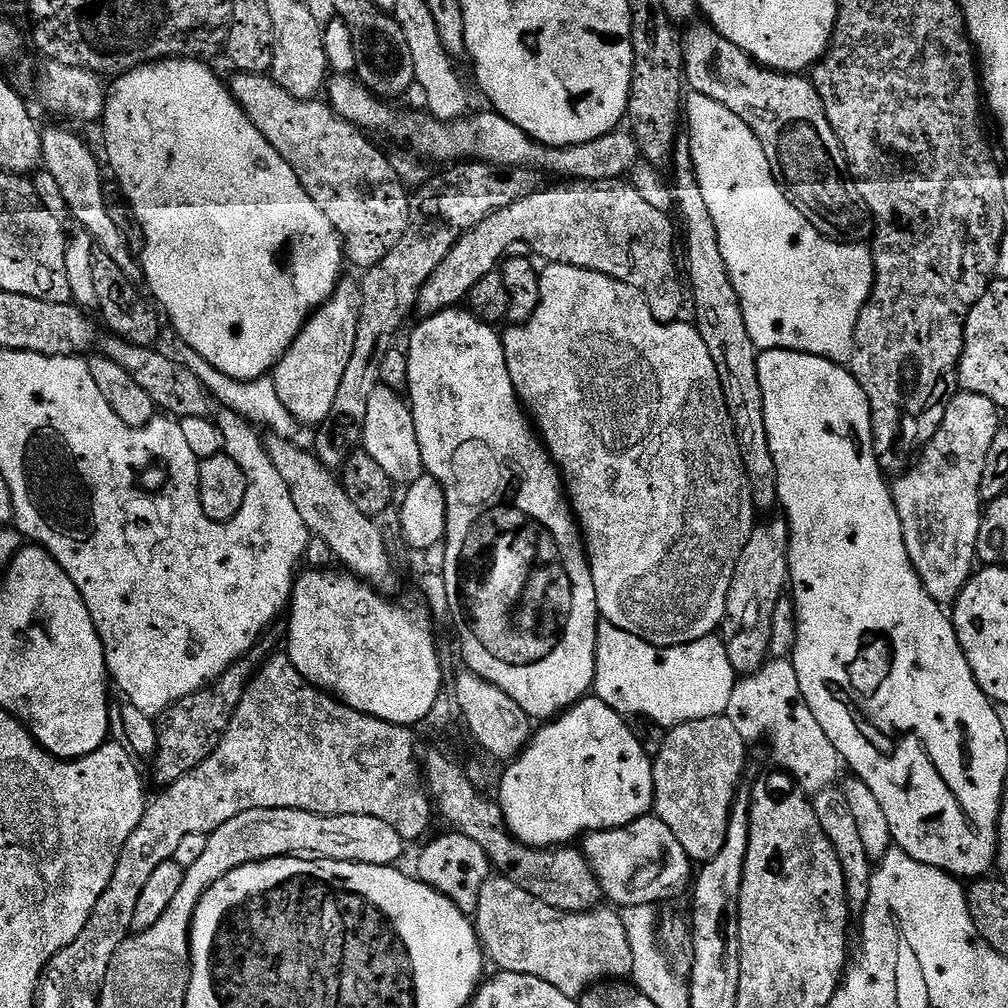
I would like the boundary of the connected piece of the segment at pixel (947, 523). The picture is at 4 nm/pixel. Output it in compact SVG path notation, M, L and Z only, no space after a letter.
M964 390L953 395L946 410L946 418L942 418L942 426L938 426L938 434L930 438L930 442L919 453L912 467L899 473L890 484L898 518L902 518L906 554L910 554L910 562L918 578L922 578L922 586L926 586L930 598L937 600L941 606L955 605L960 591L966 586L978 564L976 547L982 515L982 469L986 466L986 453L990 450L990 442L994 442L994 434L998 434L1002 426L1000 417L1001 410L996 408L994 402L990 402L990 398L984 398L982 394Z

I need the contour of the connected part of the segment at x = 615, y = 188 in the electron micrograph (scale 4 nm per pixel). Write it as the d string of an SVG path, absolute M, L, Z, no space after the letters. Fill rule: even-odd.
M627 179L619 180L573 180L560 182L557 188L541 187L539 192L530 194L514 206L506 206L494 214L490 214L474 230L466 232L456 243L454 250L446 254L442 266L430 274L426 286L416 298L416 312L427 318L445 312L447 308L463 305L468 294L478 286L478 281L486 278L486 274L497 271L498 265L509 255L515 244L529 244L533 252L542 254L550 264L578 266L586 270L594 270L598 274L606 274L618 282L626 282L626 286L634 286L648 300L650 310L658 322L670 324L681 319L680 311L686 304L686 284L682 279L682 268L676 265L676 248L678 252L678 228L672 225L672 216L667 212L650 206L638 194L638 190Z

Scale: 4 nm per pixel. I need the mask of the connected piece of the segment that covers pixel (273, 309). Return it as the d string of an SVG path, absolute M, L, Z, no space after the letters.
M169 58L166 60L157 60L151 64L143 64L140 68L135 68L129 72L125 72L123 76L117 76L111 81L110 87L106 92L104 101L104 115L102 117L102 125L104 124L104 148L108 151L108 164L112 167L111 174L114 180L120 184L124 199L128 201L128 207L132 209L132 215L135 223L140 223L140 228L144 231L144 256L142 252L142 267L144 270L143 283L148 284L148 288L152 291L151 299L162 309L163 315L168 315L167 323L171 329L176 332L179 341L184 343L193 350L196 350L202 358L210 362L216 370L221 371L224 375L229 375L232 379L238 380L256 380L267 377L275 368L276 363L286 354L286 350L294 342L294 338L302 330L302 326L312 316L317 308L323 306L332 296L332 291L336 289L336 285L342 279L340 267L346 264L346 253L344 250L344 242L340 239L339 234L334 230L334 226L330 226L330 218L326 218L326 214L322 214L322 210L318 210L318 206L314 206L314 198L310 198L310 194L306 194L306 190L302 190L302 182L298 182L298 174L294 174L294 170L290 170L290 166L286 162L286 158L282 158L282 154L278 154L278 150L274 150L274 146L269 140L261 134L258 126L254 126L254 122L250 122L250 118L242 110L242 106L232 96L232 89L227 83L220 81L220 76L211 68L211 63L205 62L200 58Z

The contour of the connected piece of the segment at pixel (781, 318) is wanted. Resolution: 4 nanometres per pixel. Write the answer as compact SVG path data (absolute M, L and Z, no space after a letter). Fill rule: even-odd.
M692 92L686 100L686 135L692 146L692 157L698 174L698 186L702 186L702 198L706 198L706 206L710 206L710 218L714 218L714 226L718 230L722 258L726 262L726 270L734 282L734 290L738 294L742 314L746 318L746 330L750 330L750 338L756 349L785 348L837 362L851 361L852 350L856 346L858 318L870 298L876 277L871 247L864 242L831 240L829 236L824 236L818 230L814 230L814 226L810 226L810 222L806 222L804 215L788 201L786 194L780 189L779 182L770 170L770 162L766 162L766 150L762 150L762 142L758 142L754 130L750 130L750 126L746 126L746 122L742 122L742 118L738 118L738 114L726 110L726 106L722 106L722 102L714 102L714 98L706 98L706 94Z

